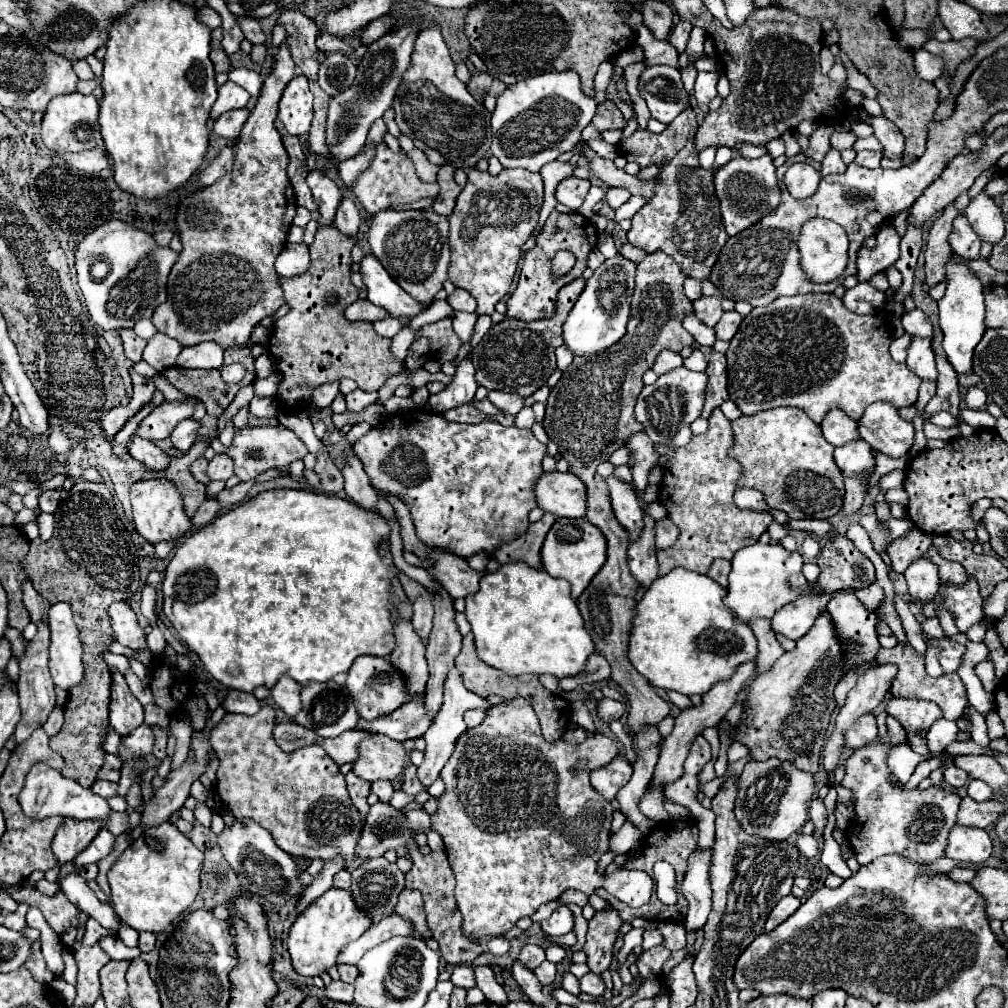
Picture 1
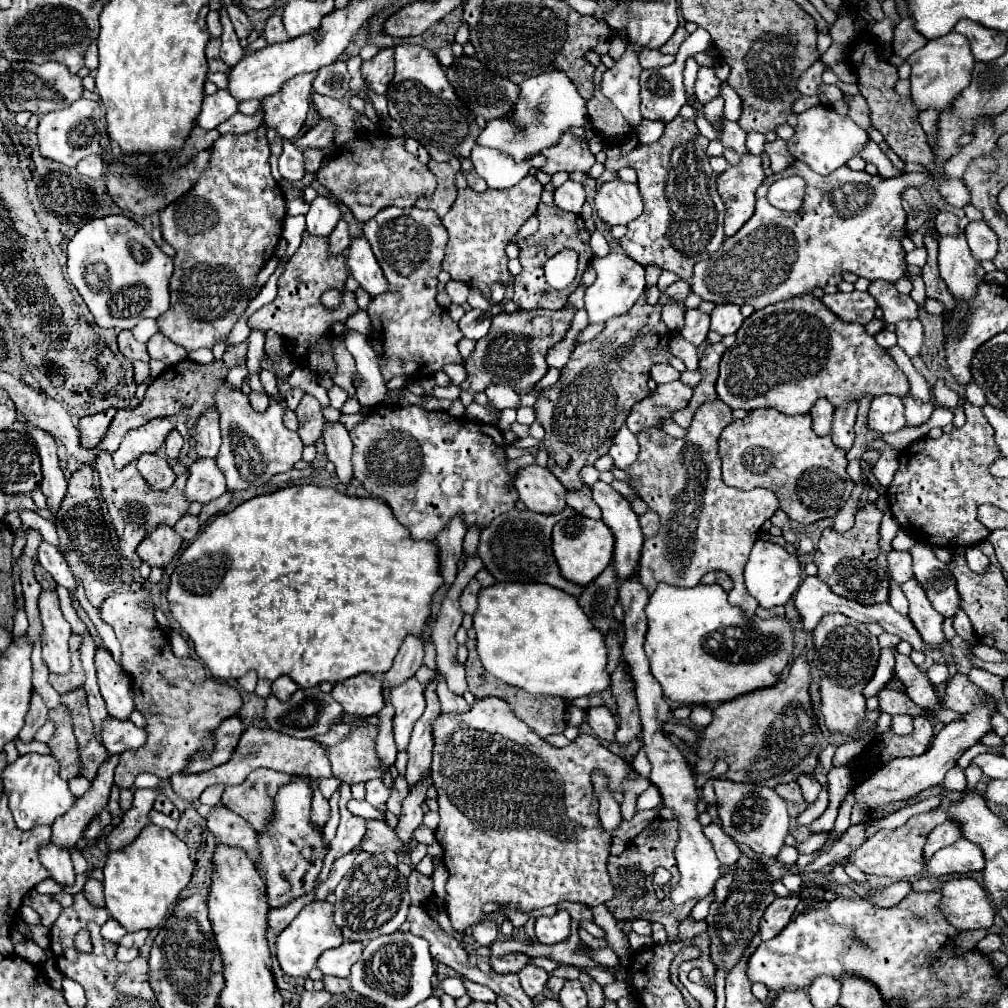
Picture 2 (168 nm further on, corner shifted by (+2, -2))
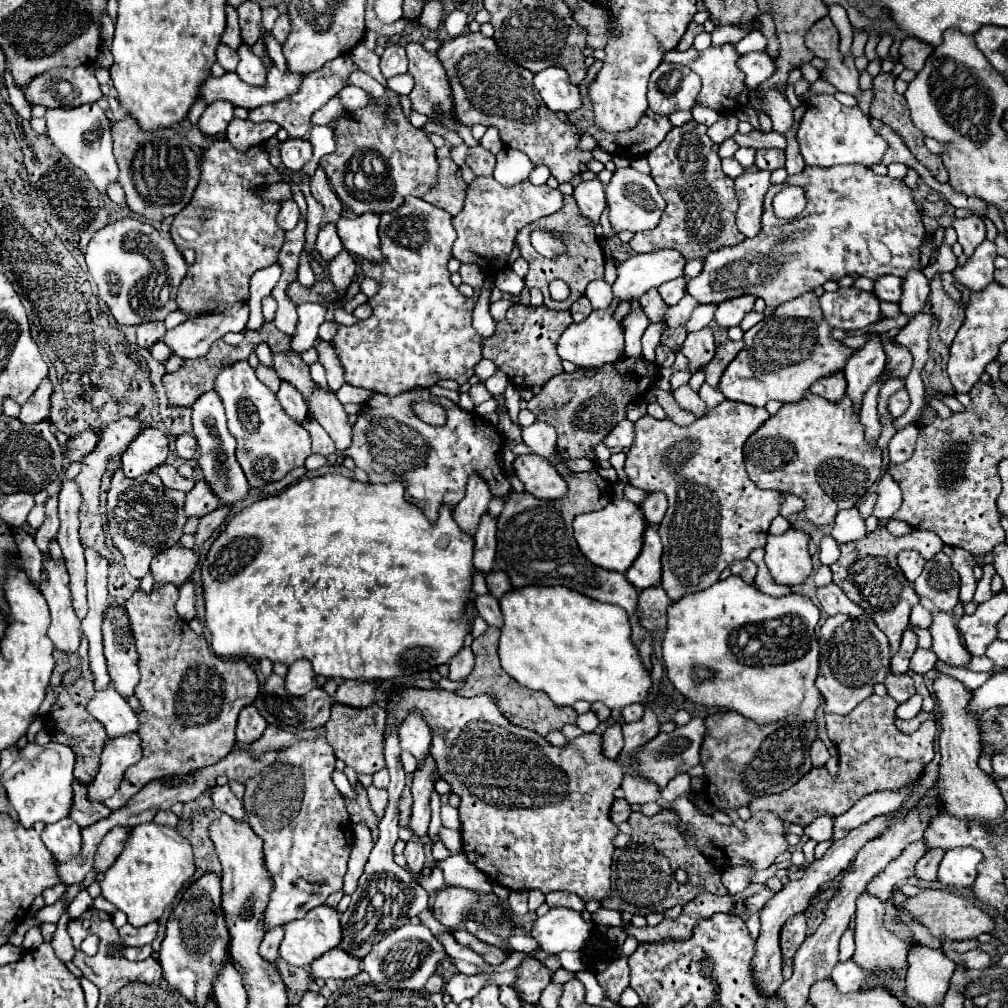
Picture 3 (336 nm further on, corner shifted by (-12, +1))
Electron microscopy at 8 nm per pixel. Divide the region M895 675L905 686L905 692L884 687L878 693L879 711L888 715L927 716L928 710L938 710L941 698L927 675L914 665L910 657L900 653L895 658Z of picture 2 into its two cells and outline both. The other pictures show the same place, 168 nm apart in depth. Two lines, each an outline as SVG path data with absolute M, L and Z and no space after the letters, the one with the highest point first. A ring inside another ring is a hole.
M900 653L896 654L895 675L905 686L908 697L918 707L926 710L938 710L940 708L941 698L934 689L935 686L927 678L927 675L912 663L910 657L905 657Z
M884 687L877 697L880 701L879 711L886 712L888 715L909 715L912 718L928 715L928 710L913 703L906 692Z

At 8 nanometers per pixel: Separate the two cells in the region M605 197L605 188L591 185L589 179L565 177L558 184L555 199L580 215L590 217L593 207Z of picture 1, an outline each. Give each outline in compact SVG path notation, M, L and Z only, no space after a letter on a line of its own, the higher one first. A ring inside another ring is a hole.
M565 177L558 184L555 192L555 199L571 209L572 212L577 212L582 205L591 183L589 179L578 179L578 177Z
M591 185L588 190L585 199L582 202L583 204L580 205L581 207L577 210L580 215L582 214L582 216L585 217L590 217L593 214L593 207L605 197L604 187Z

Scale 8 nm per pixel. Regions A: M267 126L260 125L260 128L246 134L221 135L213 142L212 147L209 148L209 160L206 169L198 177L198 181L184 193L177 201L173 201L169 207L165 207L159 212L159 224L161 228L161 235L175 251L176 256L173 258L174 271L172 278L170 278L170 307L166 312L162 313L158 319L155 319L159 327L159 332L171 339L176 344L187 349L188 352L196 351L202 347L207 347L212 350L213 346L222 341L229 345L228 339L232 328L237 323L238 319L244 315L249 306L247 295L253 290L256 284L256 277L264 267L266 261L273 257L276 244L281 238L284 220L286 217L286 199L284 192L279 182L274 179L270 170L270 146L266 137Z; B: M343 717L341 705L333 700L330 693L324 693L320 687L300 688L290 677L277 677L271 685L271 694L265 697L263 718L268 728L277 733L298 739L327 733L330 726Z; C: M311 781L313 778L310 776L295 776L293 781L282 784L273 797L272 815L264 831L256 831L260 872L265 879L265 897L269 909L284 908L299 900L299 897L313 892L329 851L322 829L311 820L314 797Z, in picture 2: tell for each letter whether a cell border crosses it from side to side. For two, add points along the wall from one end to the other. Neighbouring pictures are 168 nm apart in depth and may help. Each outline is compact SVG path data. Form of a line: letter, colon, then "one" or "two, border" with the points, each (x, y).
A: one
B: two, border (300, 688), (287, 700), (280, 700), (273, 693), (271, 694)
C: one

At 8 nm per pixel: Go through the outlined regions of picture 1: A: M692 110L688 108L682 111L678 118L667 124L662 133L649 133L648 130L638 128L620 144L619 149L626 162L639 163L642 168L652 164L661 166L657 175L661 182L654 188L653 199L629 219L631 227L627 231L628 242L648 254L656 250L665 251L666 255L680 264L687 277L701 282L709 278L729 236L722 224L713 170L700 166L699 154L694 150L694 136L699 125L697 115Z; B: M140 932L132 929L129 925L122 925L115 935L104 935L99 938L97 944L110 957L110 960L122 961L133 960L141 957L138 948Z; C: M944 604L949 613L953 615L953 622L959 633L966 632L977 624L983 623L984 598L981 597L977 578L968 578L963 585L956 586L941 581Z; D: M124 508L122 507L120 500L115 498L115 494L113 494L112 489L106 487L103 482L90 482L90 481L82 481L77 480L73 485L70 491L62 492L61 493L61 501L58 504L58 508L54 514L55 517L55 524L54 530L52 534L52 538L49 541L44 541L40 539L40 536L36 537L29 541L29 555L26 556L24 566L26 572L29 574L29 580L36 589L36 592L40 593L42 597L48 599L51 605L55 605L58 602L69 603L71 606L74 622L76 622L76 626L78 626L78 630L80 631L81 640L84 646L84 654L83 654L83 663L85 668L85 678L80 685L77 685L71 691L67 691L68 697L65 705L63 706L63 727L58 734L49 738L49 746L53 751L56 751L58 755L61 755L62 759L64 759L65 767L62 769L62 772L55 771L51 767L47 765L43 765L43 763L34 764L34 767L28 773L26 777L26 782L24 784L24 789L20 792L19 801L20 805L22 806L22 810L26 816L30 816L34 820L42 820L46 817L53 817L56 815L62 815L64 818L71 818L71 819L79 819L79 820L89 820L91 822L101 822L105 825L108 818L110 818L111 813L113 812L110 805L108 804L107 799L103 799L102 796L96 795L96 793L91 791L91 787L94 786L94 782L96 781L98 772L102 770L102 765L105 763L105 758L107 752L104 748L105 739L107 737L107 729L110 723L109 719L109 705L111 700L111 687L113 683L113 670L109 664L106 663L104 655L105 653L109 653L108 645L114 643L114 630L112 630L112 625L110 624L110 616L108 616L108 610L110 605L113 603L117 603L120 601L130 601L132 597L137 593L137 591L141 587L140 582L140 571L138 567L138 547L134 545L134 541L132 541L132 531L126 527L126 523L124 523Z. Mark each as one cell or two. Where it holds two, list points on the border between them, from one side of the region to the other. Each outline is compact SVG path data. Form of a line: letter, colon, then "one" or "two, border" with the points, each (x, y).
A: one
B: two, border (117, 934), (117, 937), (124, 945), (136, 948)
C: one
D: two, border (60, 773), (75, 781), (90, 789)

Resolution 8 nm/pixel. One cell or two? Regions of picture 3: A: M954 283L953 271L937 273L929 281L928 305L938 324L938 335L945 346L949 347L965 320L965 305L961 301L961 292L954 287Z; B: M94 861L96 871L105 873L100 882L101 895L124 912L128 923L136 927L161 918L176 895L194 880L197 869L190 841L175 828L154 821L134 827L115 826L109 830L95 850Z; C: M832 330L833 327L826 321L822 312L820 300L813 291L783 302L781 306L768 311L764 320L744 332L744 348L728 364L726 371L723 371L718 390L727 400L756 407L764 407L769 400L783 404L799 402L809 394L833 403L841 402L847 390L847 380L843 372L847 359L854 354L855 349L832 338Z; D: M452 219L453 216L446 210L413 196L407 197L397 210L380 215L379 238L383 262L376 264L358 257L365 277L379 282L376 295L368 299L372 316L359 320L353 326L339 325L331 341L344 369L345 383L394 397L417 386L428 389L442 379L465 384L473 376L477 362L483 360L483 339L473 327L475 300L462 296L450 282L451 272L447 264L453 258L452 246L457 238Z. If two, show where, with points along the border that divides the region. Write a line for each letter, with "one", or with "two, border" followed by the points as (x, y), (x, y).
A: two, border (941, 273), (939, 277), (942, 286), (955, 299), (960, 300)
B: two, border (131, 827), (122, 851), (105, 873)
C: two, border (842, 373), (833, 373), (822, 377), (809, 389), (809, 393)
D: one

